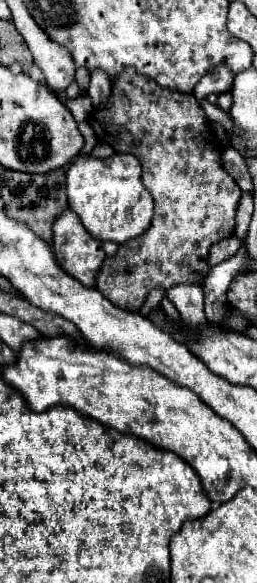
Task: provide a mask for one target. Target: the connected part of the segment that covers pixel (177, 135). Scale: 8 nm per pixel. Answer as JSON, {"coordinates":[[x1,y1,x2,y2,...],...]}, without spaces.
{"coordinates":[[133,68,125,70,113,84,113,92,109,104,89,116,89,124,93,126,97,138,113,146,115,152,133,154,139,158,143,166,143,184,153,194,155,200,155,216,151,226,139,238,123,242,115,256,105,258,105,264,97,278,97,290,115,306,137,312,153,286,161,286,169,290,177,284,203,284,209,274,207,254,211,244,229,238,235,228,235,210,241,196,241,188,237,182,223,170,219,144,211,142,211,126,191,94,181,94,177,90,165,90,157,86,157,82,135,74]]}

